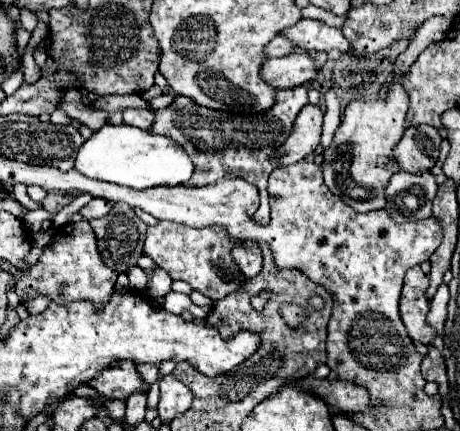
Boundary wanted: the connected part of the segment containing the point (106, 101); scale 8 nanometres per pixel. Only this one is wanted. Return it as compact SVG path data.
M130 94L130 96L100 96L90 106L94 110L108 112L108 120L112 124L122 124L122 110L124 108L146 108L148 104L138 94Z

